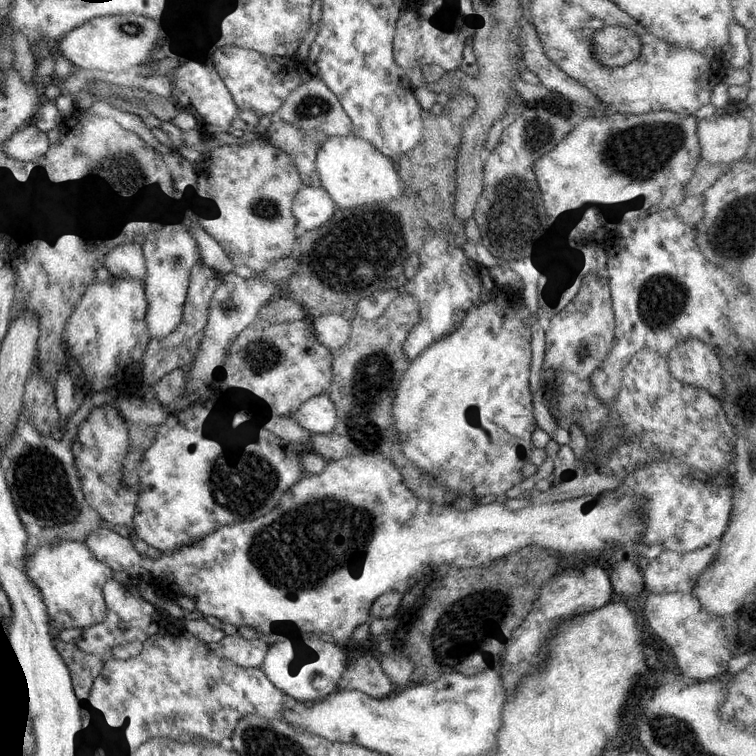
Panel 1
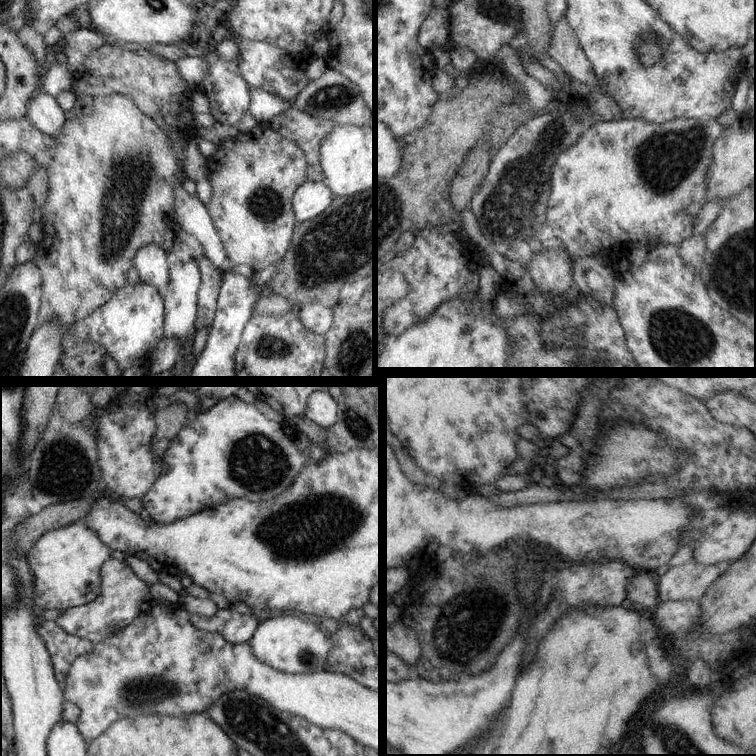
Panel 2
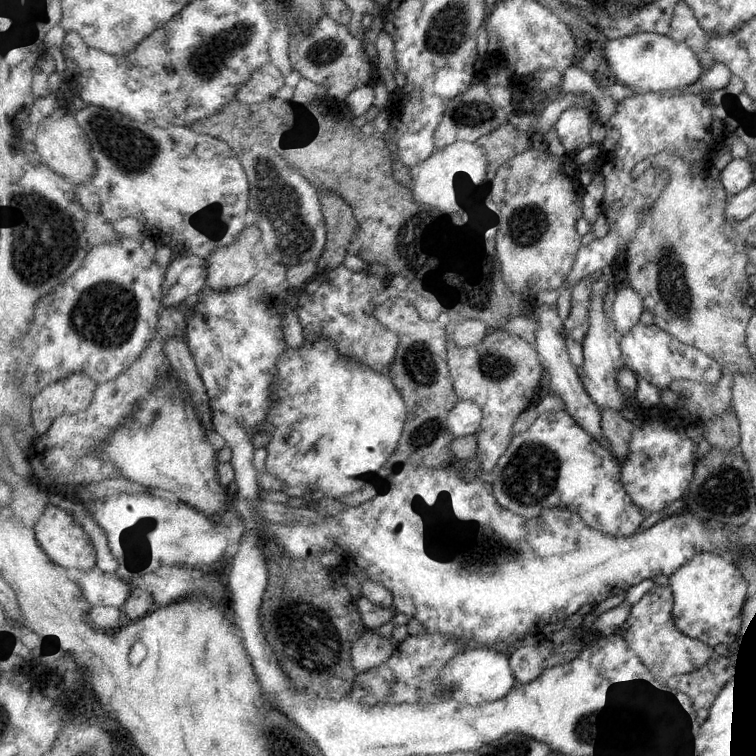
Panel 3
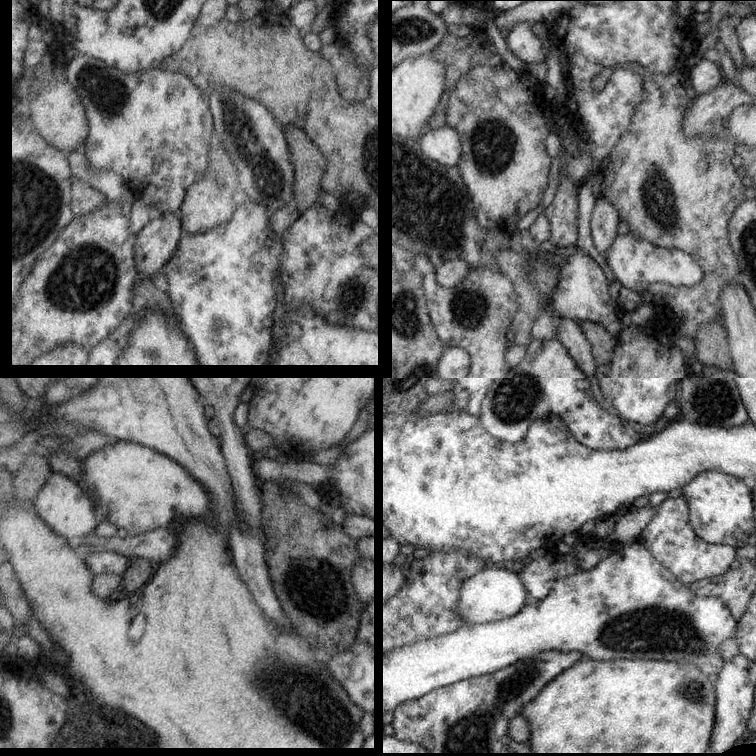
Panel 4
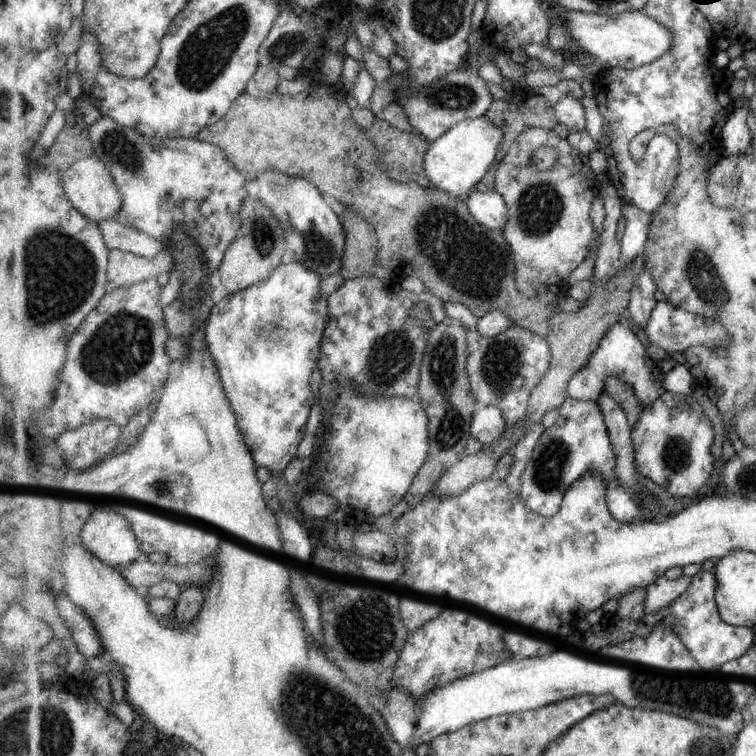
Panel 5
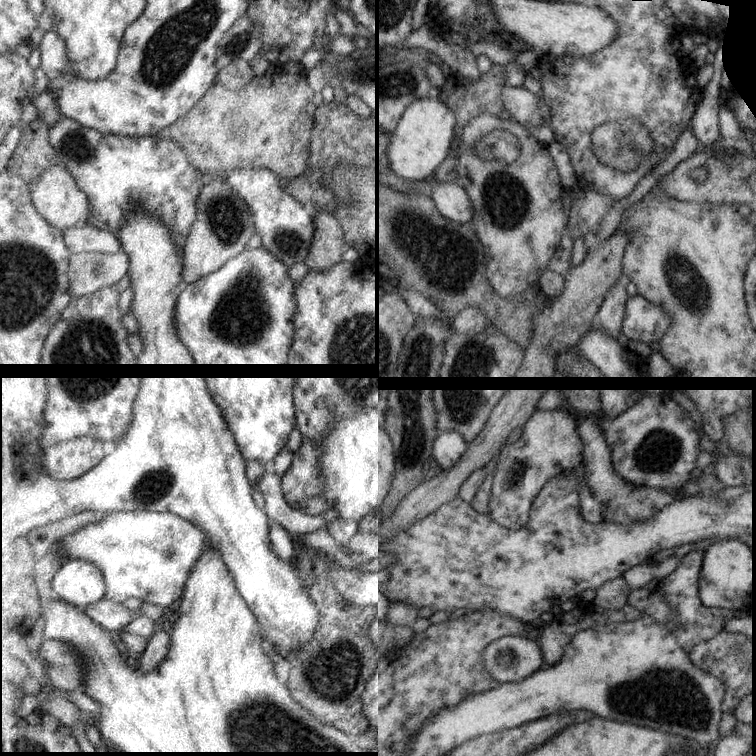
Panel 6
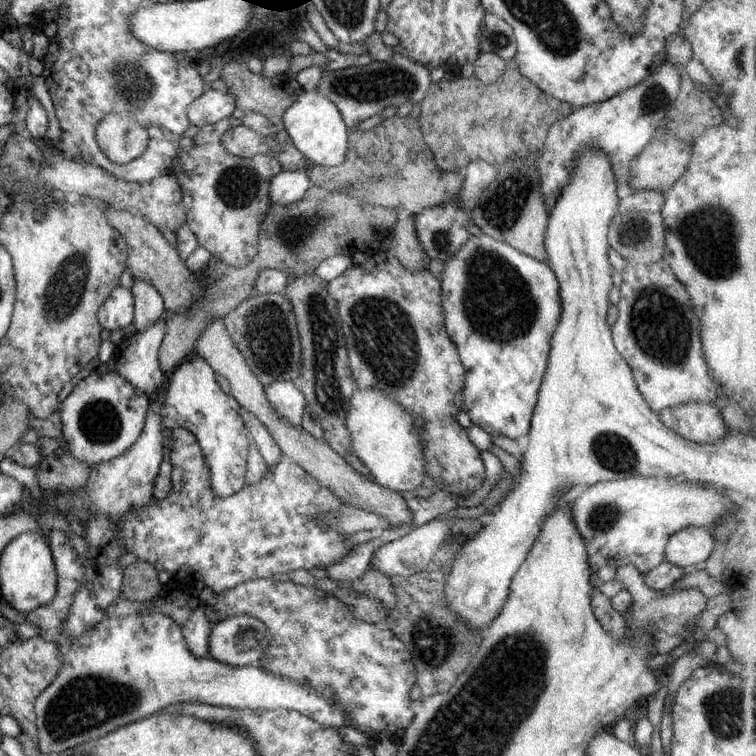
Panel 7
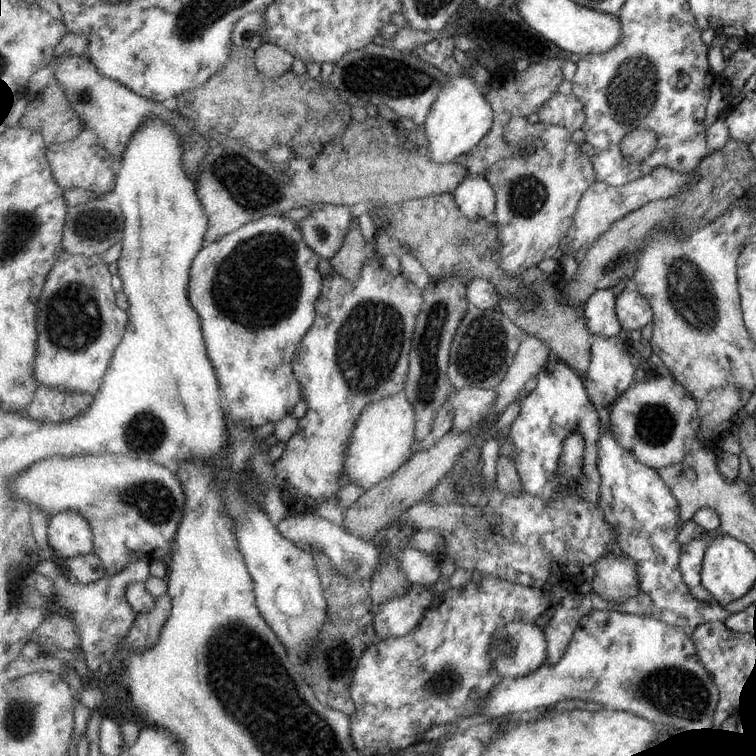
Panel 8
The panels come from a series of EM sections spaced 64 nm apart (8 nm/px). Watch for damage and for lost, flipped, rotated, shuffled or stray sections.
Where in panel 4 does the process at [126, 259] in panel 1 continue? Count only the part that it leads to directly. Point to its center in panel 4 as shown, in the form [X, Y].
[605, 219]

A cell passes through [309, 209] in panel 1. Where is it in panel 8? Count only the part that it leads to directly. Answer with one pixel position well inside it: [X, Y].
[476, 197]

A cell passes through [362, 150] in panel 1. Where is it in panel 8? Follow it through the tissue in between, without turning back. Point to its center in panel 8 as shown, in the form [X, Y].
[462, 117]

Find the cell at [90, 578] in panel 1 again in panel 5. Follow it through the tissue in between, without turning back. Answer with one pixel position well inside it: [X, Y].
[747, 591]

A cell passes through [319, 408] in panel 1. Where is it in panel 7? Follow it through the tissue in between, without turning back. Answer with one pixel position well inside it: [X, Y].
[285, 400]

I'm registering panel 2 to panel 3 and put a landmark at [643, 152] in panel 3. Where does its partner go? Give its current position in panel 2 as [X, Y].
[151, 108]

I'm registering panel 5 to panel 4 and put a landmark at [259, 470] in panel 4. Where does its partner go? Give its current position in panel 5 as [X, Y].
[306, 538]

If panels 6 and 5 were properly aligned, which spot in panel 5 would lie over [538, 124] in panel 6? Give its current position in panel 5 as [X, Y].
[588, 137]

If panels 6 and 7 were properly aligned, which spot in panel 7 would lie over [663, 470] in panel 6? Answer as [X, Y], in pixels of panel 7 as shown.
[98, 444]

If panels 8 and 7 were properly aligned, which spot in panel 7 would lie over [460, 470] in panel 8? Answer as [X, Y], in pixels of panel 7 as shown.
[297, 477]

